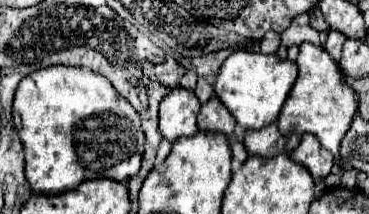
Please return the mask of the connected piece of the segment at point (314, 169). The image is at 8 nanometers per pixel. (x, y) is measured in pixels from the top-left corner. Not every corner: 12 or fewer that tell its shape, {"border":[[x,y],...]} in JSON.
{"border":[[309,134],[289,156],[315,180],[333,168],[333,154]]}

